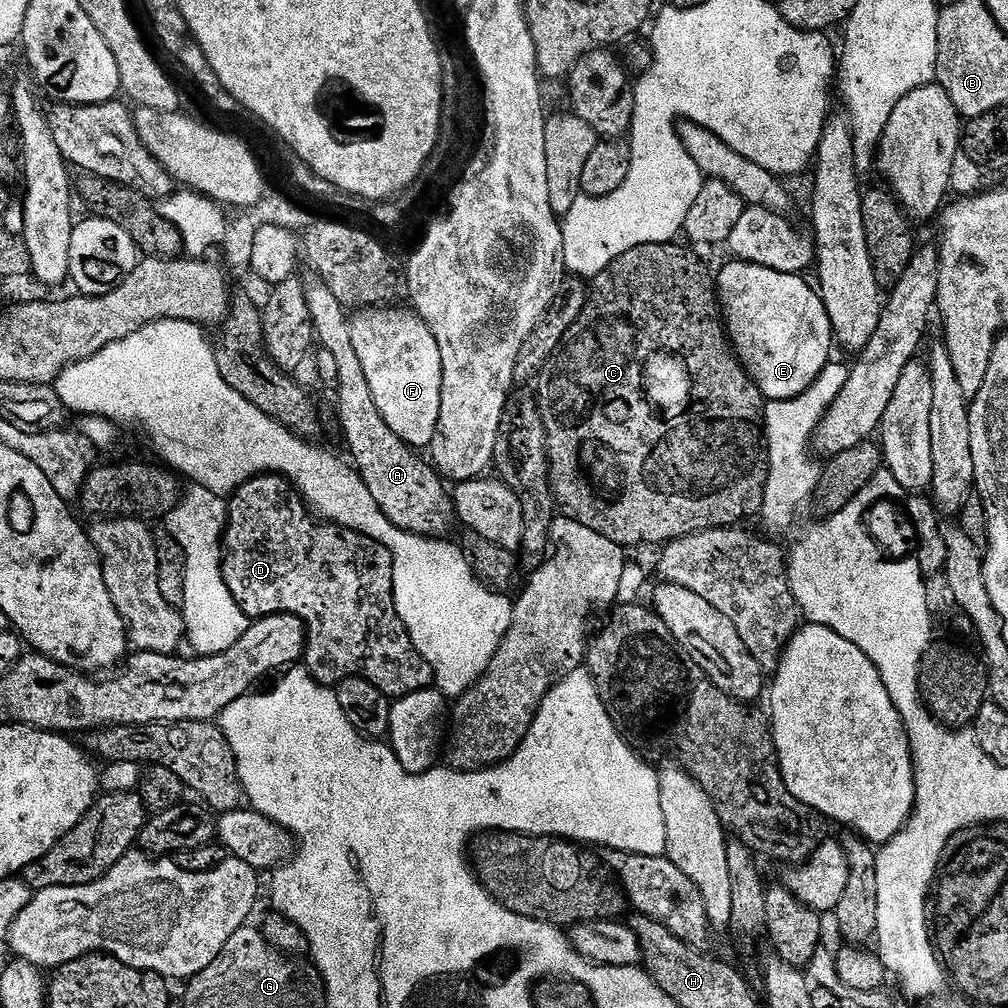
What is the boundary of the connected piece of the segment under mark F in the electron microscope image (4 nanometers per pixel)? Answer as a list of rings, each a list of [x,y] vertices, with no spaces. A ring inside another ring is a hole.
[[[377,306],[357,311],[351,317],[354,350],[358,353],[358,362],[362,362],[362,371],[366,374],[366,382],[370,382],[370,394],[374,394],[374,402],[378,406],[378,410],[382,414],[386,426],[390,426],[390,430],[394,430],[394,434],[398,434],[401,442],[408,445],[409,448],[413,450],[421,450],[420,448],[427,449],[431,445],[434,434],[436,433],[440,403],[442,402],[442,354],[438,354],[438,342],[434,338],[434,334],[430,334],[430,330],[423,318],[416,315],[411,307],[400,307],[404,306]]]

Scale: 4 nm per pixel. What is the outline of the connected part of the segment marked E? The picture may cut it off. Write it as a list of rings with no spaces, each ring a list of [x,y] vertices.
[[[735,258],[729,259],[729,264],[725,266],[721,272],[715,277],[718,289],[718,308],[722,313],[724,327],[727,331],[729,341],[736,353],[740,363],[744,369],[748,371],[748,377],[760,387],[760,393],[764,395],[765,401],[769,400],[789,400],[790,398],[798,398],[813,382],[818,378],[818,374],[822,374],[824,368],[829,367],[830,360],[828,355],[834,349],[834,337],[832,335],[832,323],[830,322],[830,314],[826,314],[826,306],[822,302],[819,291],[815,287],[812,288],[804,281],[805,277],[800,274],[786,274],[778,270],[770,270],[766,266],[751,264],[745,260]]]

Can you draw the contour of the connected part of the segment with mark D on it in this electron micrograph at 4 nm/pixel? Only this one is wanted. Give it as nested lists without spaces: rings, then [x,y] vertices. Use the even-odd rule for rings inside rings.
[[[257,474],[250,477],[240,489],[232,493],[228,500],[228,524],[224,529],[222,541],[222,567],[224,569],[224,581],[230,590],[230,594],[234,594],[234,602],[238,602],[240,609],[249,618],[259,618],[279,612],[294,614],[298,618],[302,618],[302,622],[308,631],[308,641],[304,647],[302,664],[303,667],[307,668],[308,675],[313,676],[319,684],[335,686],[342,683],[347,676],[361,676],[374,686],[378,686],[378,690],[382,690],[382,694],[389,698],[399,698],[406,694],[414,694],[423,688],[433,687],[434,681],[430,666],[426,662],[426,658],[422,658],[422,654],[418,654],[418,650],[396,609],[392,556],[386,550],[386,546],[374,542],[374,538],[370,538],[366,534],[344,528],[341,524],[321,522],[315,515],[310,514],[308,505],[304,503],[304,499],[296,491],[296,487],[284,477],[275,474]]]

